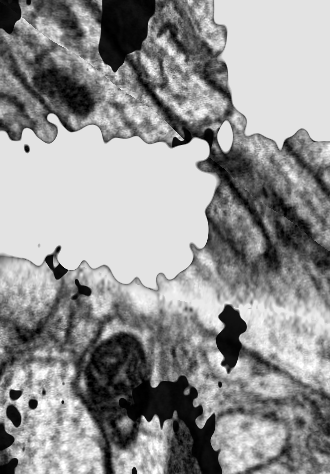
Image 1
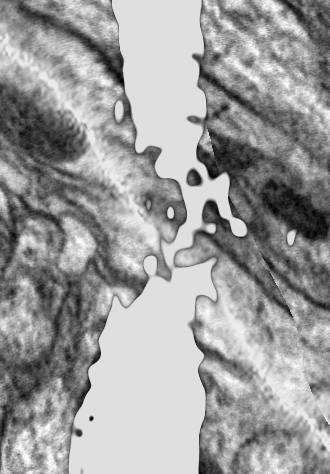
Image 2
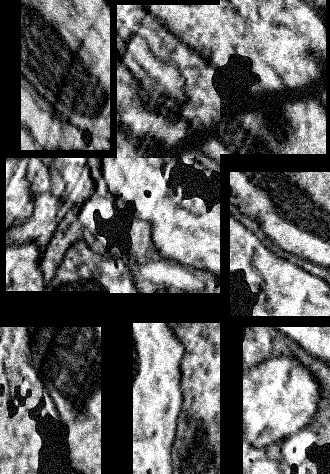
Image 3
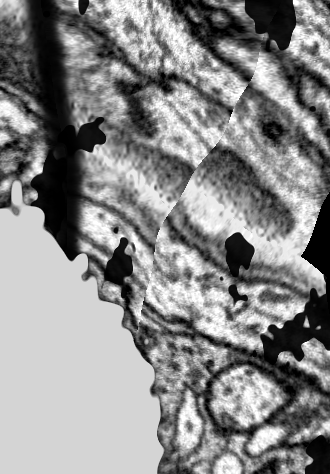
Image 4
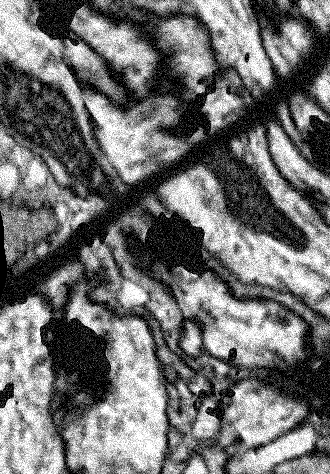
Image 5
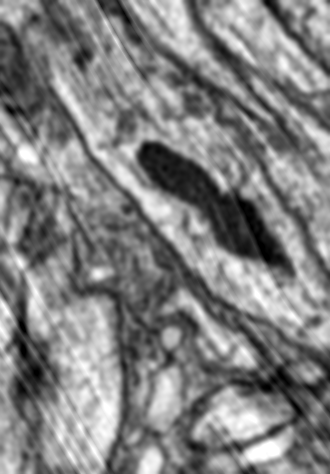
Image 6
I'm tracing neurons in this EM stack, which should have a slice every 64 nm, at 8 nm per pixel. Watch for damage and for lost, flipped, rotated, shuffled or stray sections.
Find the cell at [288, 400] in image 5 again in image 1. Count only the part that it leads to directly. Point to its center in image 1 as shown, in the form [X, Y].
[240, 441]

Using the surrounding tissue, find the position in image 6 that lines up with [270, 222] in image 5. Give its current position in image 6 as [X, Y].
[259, 250]

